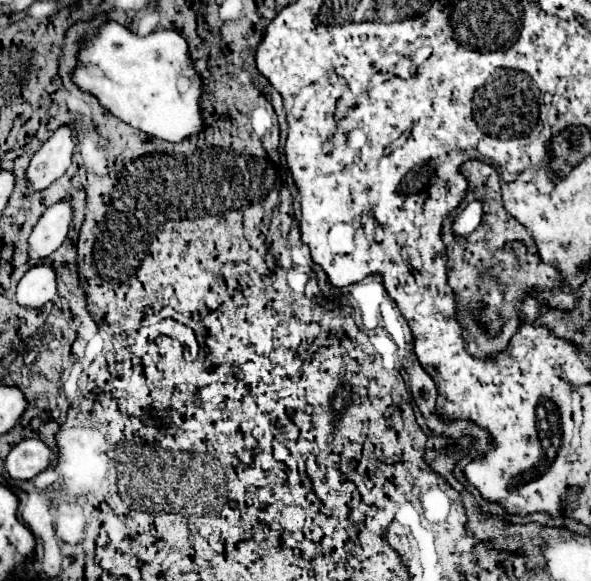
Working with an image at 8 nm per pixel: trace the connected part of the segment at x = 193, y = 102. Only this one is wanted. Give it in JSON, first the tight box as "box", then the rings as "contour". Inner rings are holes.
{"box":[71,20,205,142],"contour":[[[107,20],[99,26],[97,34],[85,36],[79,42],[77,66],[71,72],[71,80],[77,88],[95,96],[99,104],[107,108],[113,116],[161,140],[181,142],[187,136],[193,136],[205,130],[205,122],[201,118],[201,108],[199,108],[201,80],[191,66],[185,38],[179,36],[175,30],[157,30],[147,36],[139,36],[139,34],[133,34],[129,28],[121,26],[119,22]]]}

